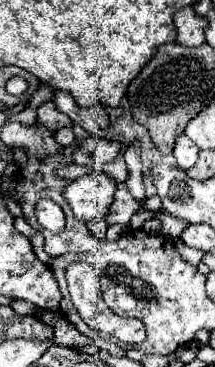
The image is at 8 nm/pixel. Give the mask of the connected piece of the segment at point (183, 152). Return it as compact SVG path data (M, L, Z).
M182 134L182 136L178 136L178 140L174 144L174 156L176 156L178 168L188 170L198 160L198 148L196 148L196 144L186 134Z

